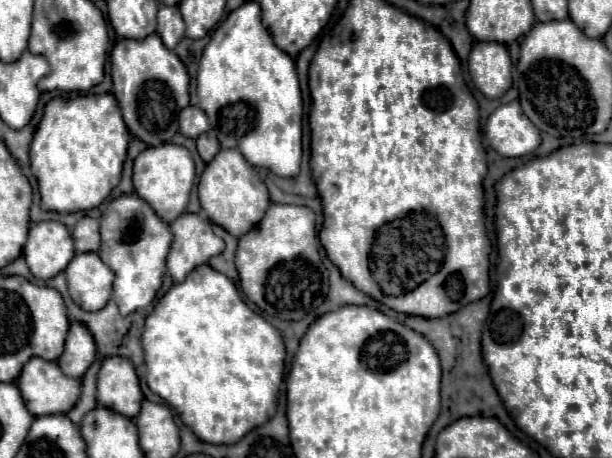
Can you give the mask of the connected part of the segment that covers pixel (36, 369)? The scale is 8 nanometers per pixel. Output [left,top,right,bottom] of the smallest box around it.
[17,358,81,416]

